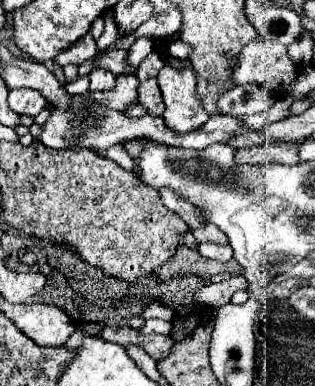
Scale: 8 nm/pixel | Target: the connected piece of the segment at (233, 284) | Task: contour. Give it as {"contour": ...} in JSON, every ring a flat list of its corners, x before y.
{"contour":[[237,275,237,277,231,277,229,281,207,283,201,291,195,293,195,299,197,299,197,303,203,303,203,305,221,307,231,301,231,295,235,291,245,291,245,287,247,287,247,281,241,275]]}

